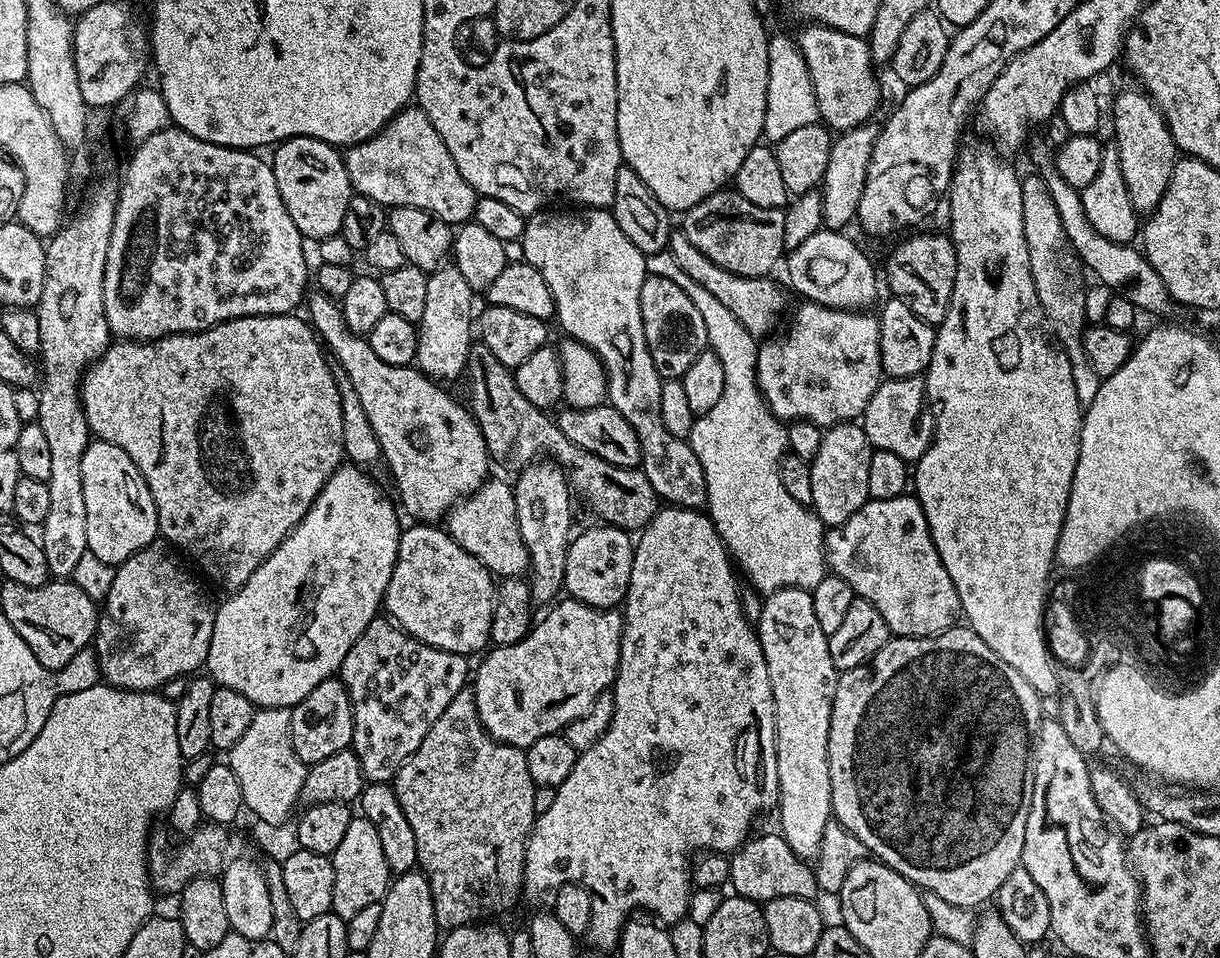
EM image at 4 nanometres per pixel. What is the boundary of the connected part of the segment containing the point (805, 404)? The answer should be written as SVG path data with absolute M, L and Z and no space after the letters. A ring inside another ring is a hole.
M800 302L788 329L781 336L773 335L765 339L757 347L756 381L768 409L774 413L777 420L817 424L821 430L827 430L834 424L856 422L863 417L866 402L870 402L874 390L878 390L884 376L880 357L880 321L870 313L868 310L831 308Z

